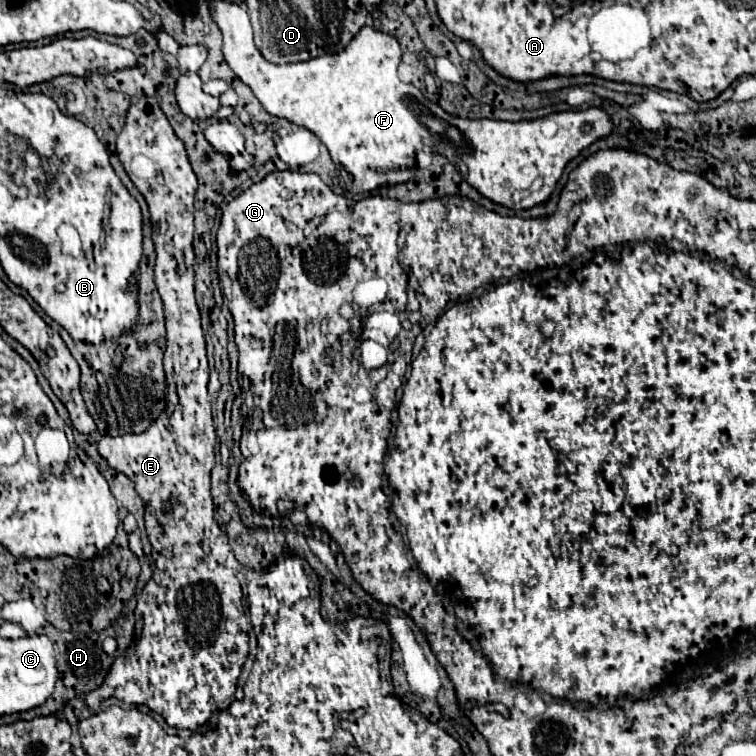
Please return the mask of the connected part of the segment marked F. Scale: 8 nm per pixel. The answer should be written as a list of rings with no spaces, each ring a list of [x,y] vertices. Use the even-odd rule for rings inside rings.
[[[213,1],[213,17],[219,29],[223,31],[223,55],[235,75],[253,91],[253,95],[261,101],[267,113],[287,119],[295,125],[307,127],[315,133],[329,149],[331,159],[337,167],[343,167],[351,177],[351,193],[373,191],[379,185],[395,185],[413,177],[415,169],[415,153],[417,151],[437,151],[447,159],[461,157],[467,165],[467,183],[475,187],[483,197],[505,205],[509,209],[527,209],[539,203],[545,203],[553,193],[565,165],[571,157],[579,155],[581,149],[589,147],[599,137],[607,137],[611,133],[611,121],[605,111],[591,107],[587,111],[561,111],[551,113],[533,121],[497,121],[497,119],[461,119],[445,113],[437,103],[431,103],[423,97],[423,93],[413,87],[401,83],[397,77],[397,67],[401,63],[401,47],[395,37],[375,31],[373,27],[363,27],[353,41],[345,47],[345,51],[337,55],[323,55],[303,63],[275,65],[265,61],[259,49],[253,43],[253,29],[249,23],[249,15],[233,3]],[[413,101],[419,103],[419,109],[413,109]],[[377,169],[387,169],[387,173],[377,173]],[[541,181],[541,187],[535,189],[533,183]]]

